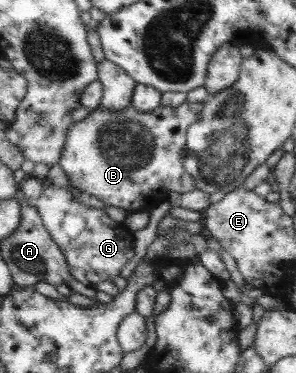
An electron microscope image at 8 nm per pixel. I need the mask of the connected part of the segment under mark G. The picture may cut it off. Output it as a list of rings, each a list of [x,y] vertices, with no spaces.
[[[51,185],[43,189],[35,205],[47,230],[70,262],[73,274],[86,285],[96,287],[102,282],[113,283],[117,277],[121,277],[123,267],[135,259],[133,233],[111,219],[107,211],[79,201],[69,189]]]

